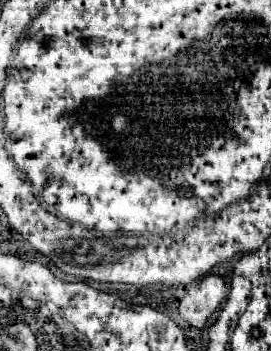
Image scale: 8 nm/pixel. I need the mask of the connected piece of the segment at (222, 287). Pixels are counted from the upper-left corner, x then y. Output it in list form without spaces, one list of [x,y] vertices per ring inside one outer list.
[[[212,275],[188,287],[186,297],[180,299],[180,317],[192,327],[202,329],[206,319],[218,309],[226,297],[226,283],[222,275]]]

